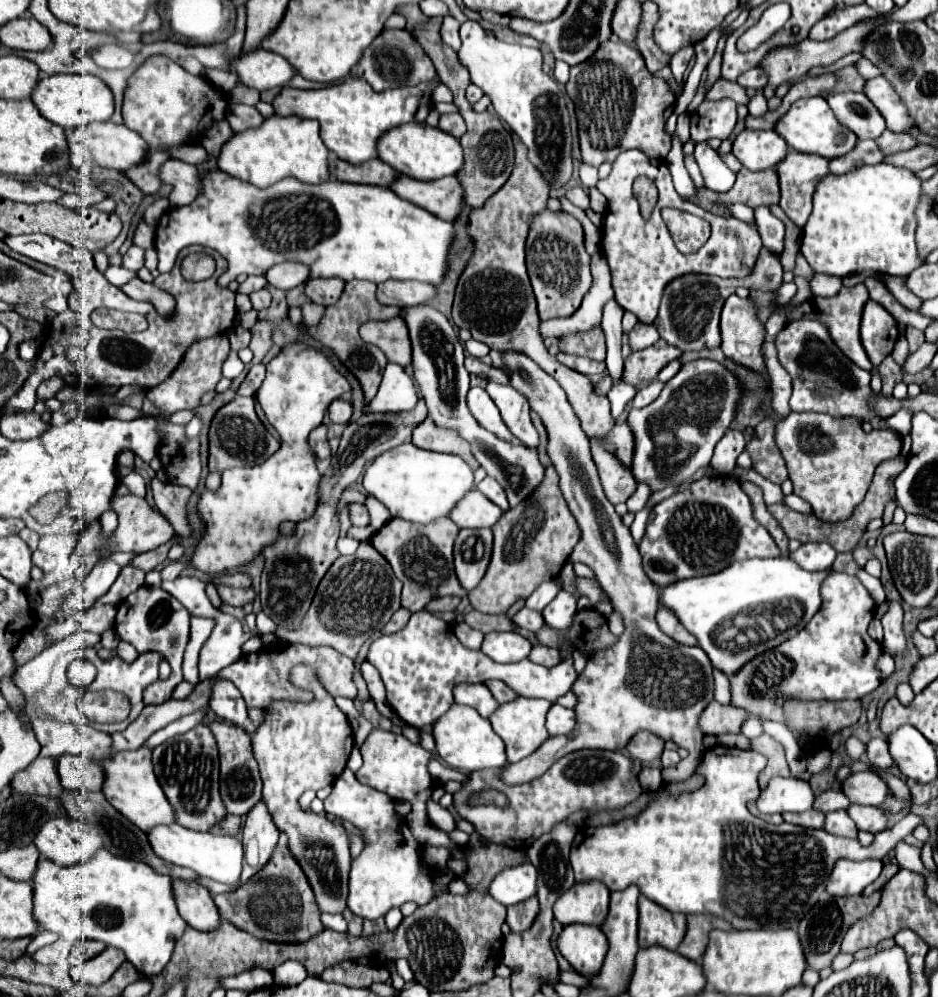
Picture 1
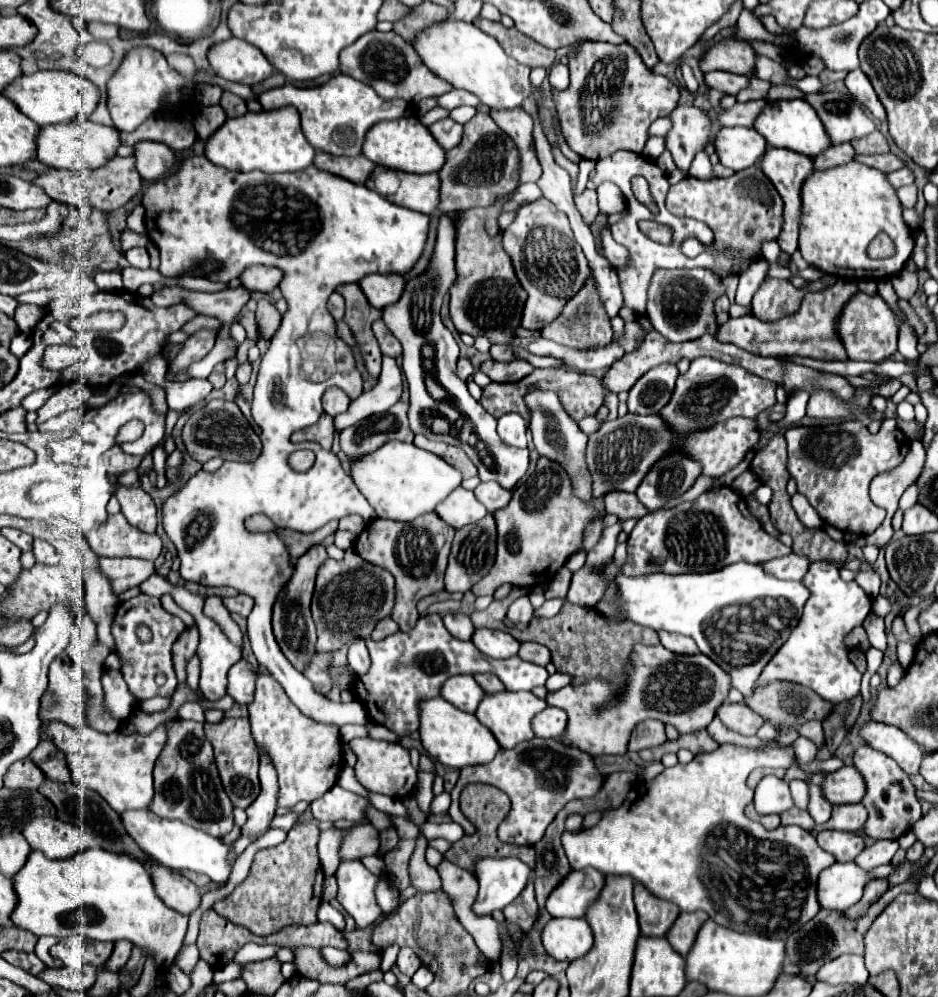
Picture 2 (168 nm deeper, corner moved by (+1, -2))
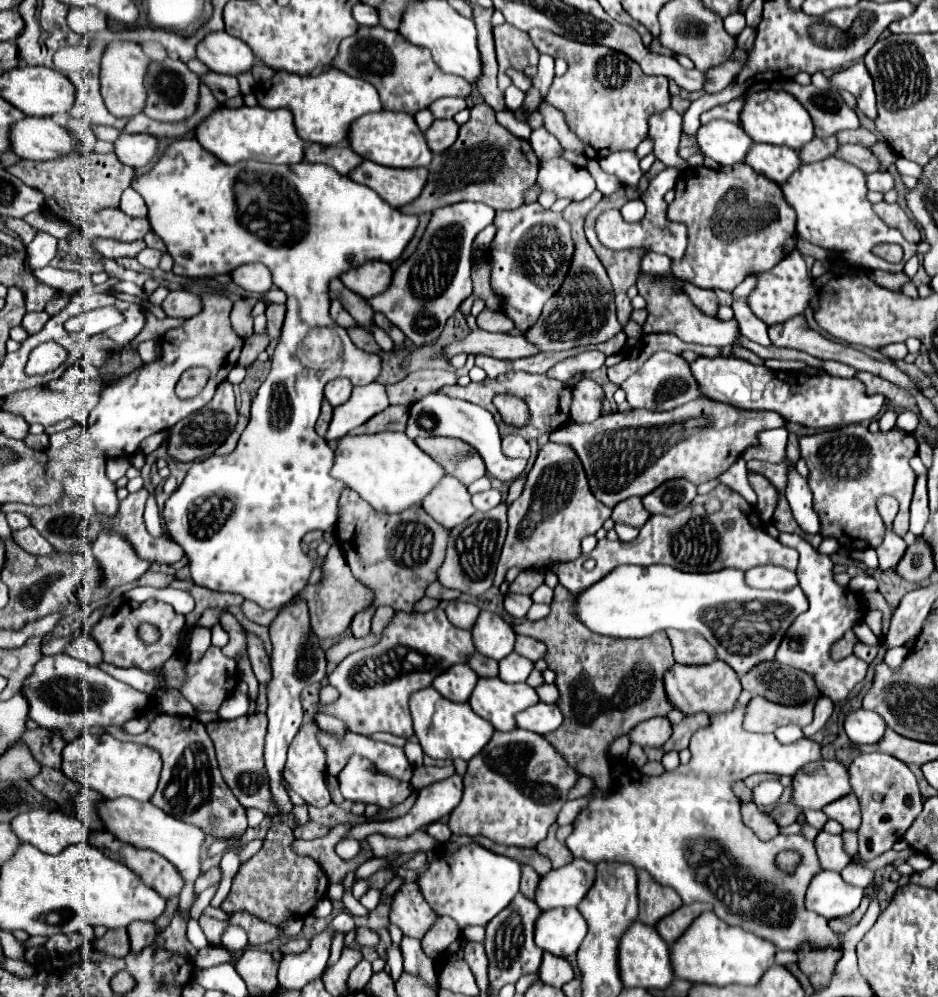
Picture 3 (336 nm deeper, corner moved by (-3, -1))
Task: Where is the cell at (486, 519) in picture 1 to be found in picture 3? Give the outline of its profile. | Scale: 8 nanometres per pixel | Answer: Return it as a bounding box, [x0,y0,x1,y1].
[422,475,476,529]

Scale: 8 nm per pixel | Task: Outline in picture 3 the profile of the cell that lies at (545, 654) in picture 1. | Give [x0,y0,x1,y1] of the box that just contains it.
[514,635,544,661]

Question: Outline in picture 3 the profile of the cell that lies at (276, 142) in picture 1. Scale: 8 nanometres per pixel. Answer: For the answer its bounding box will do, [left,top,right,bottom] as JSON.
[196,105,304,165]

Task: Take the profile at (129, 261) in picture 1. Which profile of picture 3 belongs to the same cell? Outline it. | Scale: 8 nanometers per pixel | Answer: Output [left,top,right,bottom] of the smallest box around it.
[136,247,162,269]

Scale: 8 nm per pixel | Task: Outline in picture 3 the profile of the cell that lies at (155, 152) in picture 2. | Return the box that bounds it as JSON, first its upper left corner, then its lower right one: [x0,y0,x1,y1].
[114,133,158,169]

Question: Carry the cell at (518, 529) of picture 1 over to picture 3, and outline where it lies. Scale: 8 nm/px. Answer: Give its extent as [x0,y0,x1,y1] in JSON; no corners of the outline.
[494,441,612,587]

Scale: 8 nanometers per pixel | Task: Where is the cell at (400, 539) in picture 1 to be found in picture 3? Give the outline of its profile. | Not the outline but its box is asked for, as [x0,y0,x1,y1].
[336,489,448,611]

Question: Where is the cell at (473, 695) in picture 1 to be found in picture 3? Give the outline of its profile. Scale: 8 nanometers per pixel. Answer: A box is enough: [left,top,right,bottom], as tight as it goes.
[432,663,478,701]

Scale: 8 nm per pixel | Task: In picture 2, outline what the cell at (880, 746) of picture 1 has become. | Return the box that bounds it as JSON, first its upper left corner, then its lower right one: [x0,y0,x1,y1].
[854,744,922,840]

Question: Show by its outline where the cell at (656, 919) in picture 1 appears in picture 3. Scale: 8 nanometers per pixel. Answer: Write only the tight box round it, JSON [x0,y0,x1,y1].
[638,871,682,925]

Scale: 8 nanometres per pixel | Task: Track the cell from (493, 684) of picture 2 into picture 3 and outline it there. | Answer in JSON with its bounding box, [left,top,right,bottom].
[468,651,498,677]

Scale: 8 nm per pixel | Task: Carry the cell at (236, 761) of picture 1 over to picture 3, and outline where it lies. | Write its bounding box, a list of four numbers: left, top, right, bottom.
[206,713,280,817]

